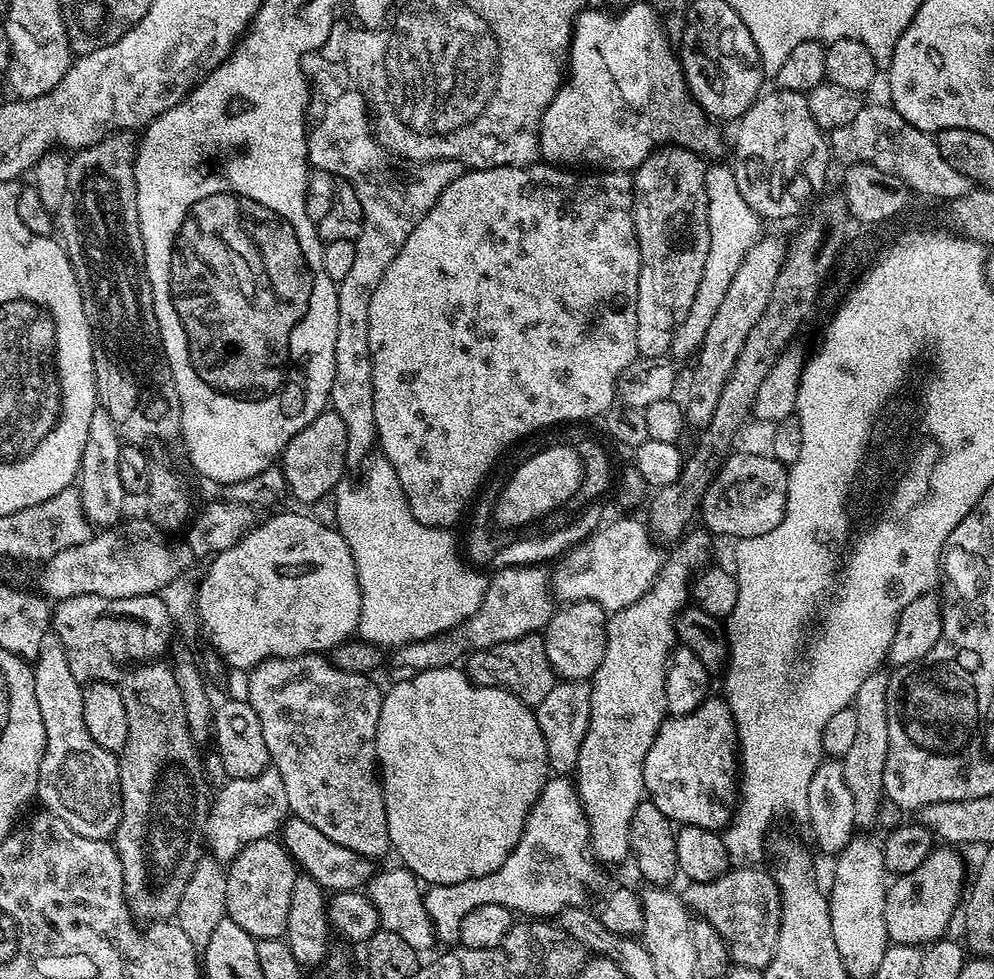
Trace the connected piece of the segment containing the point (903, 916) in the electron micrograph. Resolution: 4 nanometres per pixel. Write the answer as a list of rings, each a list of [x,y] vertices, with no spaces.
[[[952,846],[937,847],[926,858],[926,862],[918,866],[918,870],[897,876],[891,881],[884,911],[889,941],[924,946],[929,941],[941,939],[947,933],[944,931],[947,930],[956,907],[957,912],[961,907],[960,891],[964,888],[960,883],[964,876],[964,864],[956,852],[959,851]]]

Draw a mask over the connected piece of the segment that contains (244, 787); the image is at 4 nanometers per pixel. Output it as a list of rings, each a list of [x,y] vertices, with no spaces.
[[[274,766],[264,768],[262,774],[254,778],[230,778],[209,805],[204,823],[204,837],[214,852],[213,857],[220,862],[230,862],[252,841],[269,839],[275,835],[289,815],[289,798],[282,774]]]

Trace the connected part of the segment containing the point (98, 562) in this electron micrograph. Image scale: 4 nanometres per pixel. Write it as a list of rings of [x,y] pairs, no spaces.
[[[147,518],[130,521],[128,532],[116,531],[97,531],[86,542],[70,546],[43,561],[39,565],[39,591],[52,602],[82,594],[121,600],[159,593],[174,576],[172,560],[164,553],[165,533],[155,528]]]

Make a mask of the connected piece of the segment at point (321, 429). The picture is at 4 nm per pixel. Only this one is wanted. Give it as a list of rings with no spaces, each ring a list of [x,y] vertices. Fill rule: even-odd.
[[[325,410],[314,418],[314,422],[307,424],[284,447],[282,453],[282,469],[284,471],[287,491],[294,499],[301,500],[304,506],[311,506],[315,500],[329,495],[336,485],[341,483],[340,476],[346,469],[348,459],[348,438],[346,436],[346,422],[338,413]]]

